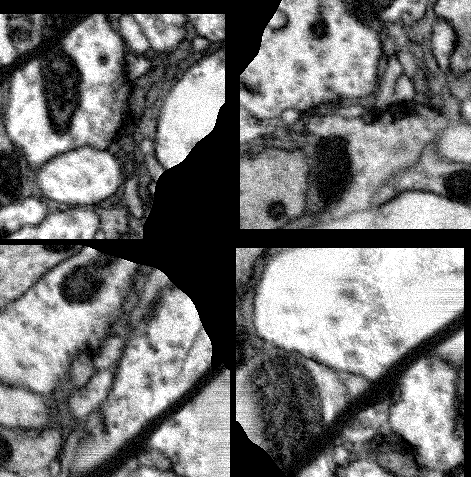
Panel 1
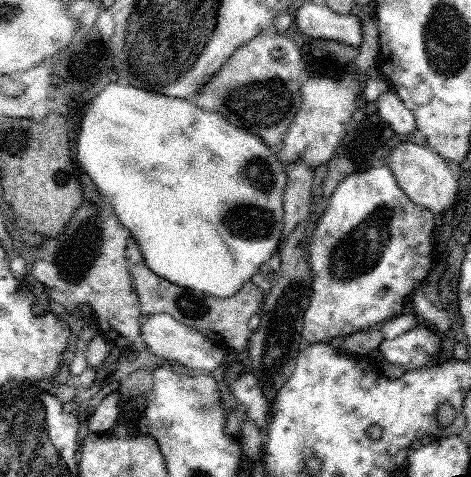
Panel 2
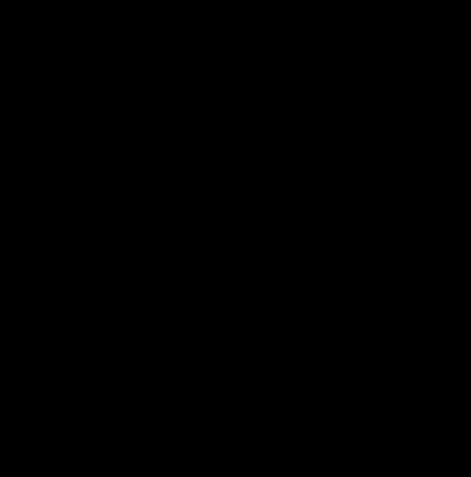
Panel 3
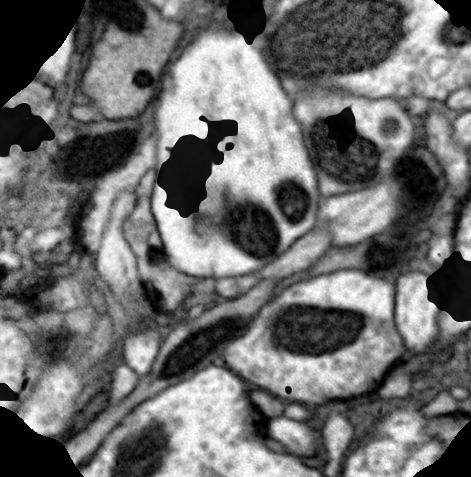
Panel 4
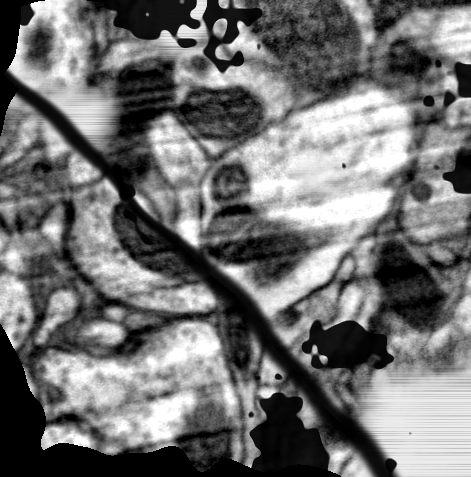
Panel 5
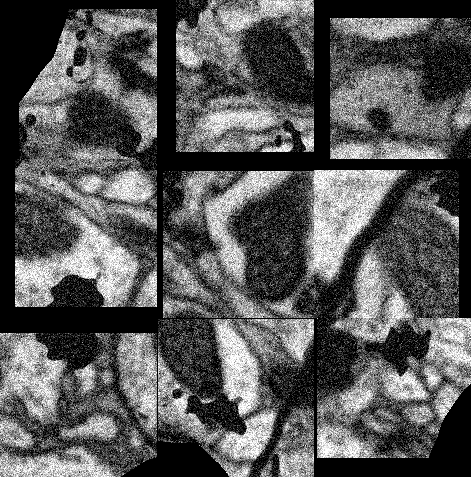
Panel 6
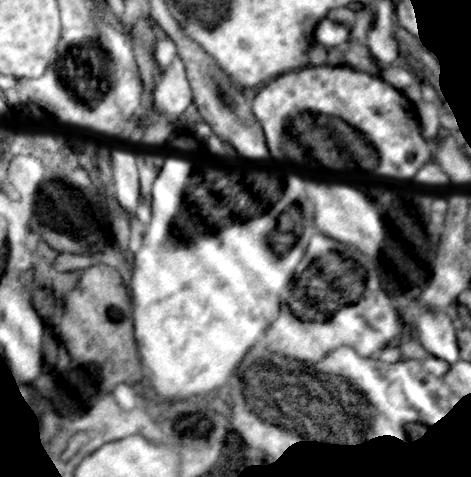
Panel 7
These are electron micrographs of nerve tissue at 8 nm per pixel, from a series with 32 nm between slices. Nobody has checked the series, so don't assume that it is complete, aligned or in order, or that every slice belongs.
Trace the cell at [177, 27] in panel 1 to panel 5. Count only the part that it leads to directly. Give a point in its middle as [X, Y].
[96, 331]

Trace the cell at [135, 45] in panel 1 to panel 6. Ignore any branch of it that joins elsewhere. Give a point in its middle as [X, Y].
[107, 377]

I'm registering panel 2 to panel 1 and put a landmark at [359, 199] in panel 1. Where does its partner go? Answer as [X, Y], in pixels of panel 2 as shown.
[119, 234]

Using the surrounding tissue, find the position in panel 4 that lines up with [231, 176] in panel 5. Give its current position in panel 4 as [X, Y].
[294, 193]

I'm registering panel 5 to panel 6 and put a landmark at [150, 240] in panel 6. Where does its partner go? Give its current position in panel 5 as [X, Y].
[235, 322]

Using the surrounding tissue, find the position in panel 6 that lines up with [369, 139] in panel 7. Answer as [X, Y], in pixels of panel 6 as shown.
[189, 388]

